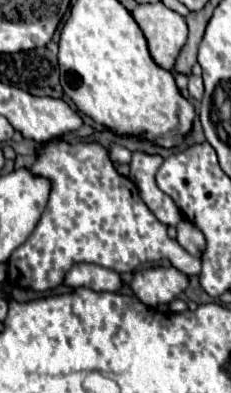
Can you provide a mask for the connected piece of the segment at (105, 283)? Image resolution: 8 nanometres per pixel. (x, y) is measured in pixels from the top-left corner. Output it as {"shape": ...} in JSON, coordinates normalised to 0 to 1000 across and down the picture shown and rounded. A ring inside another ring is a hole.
{"shape":[[[342,669],[290,695],[281,725],[506,746],[532,730],[532,715],[524,715],[524,700],[489,684],[463,684],[437,674],[394,674],[394,669]]]}

